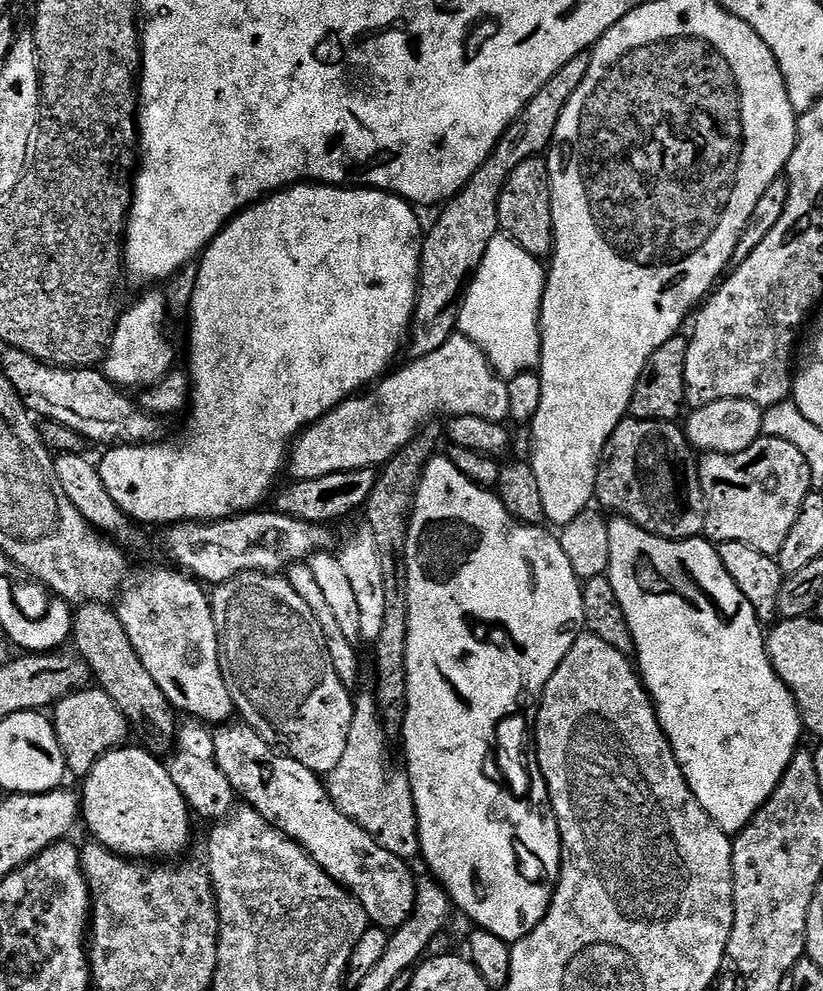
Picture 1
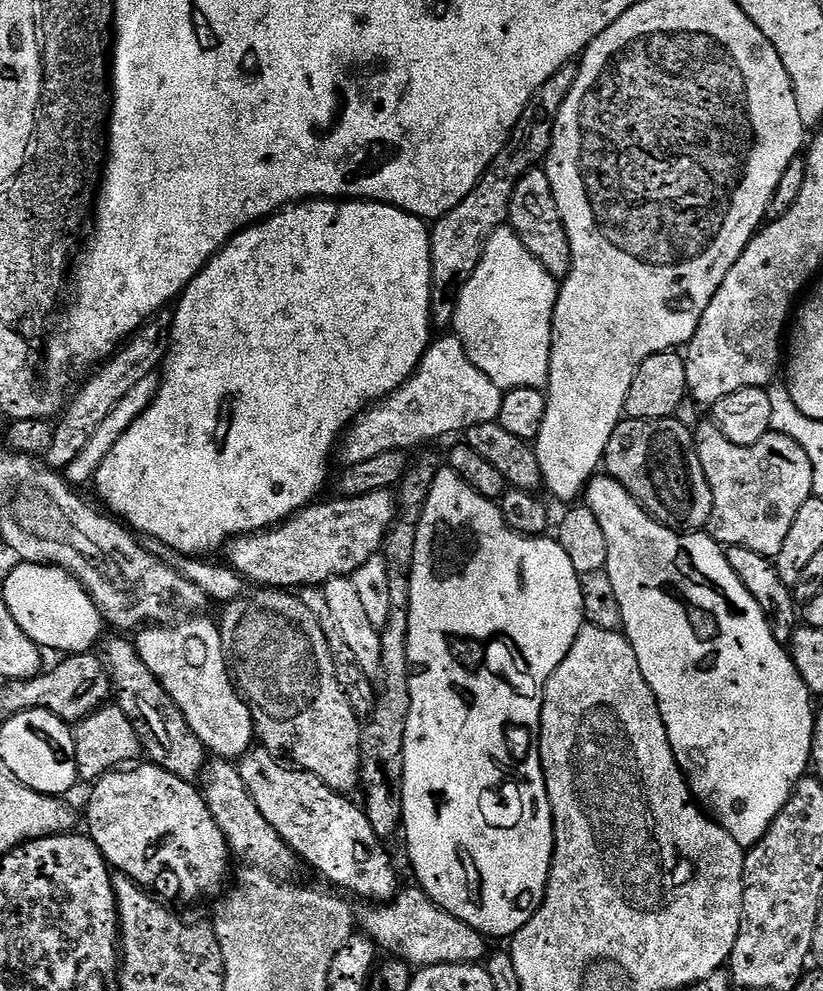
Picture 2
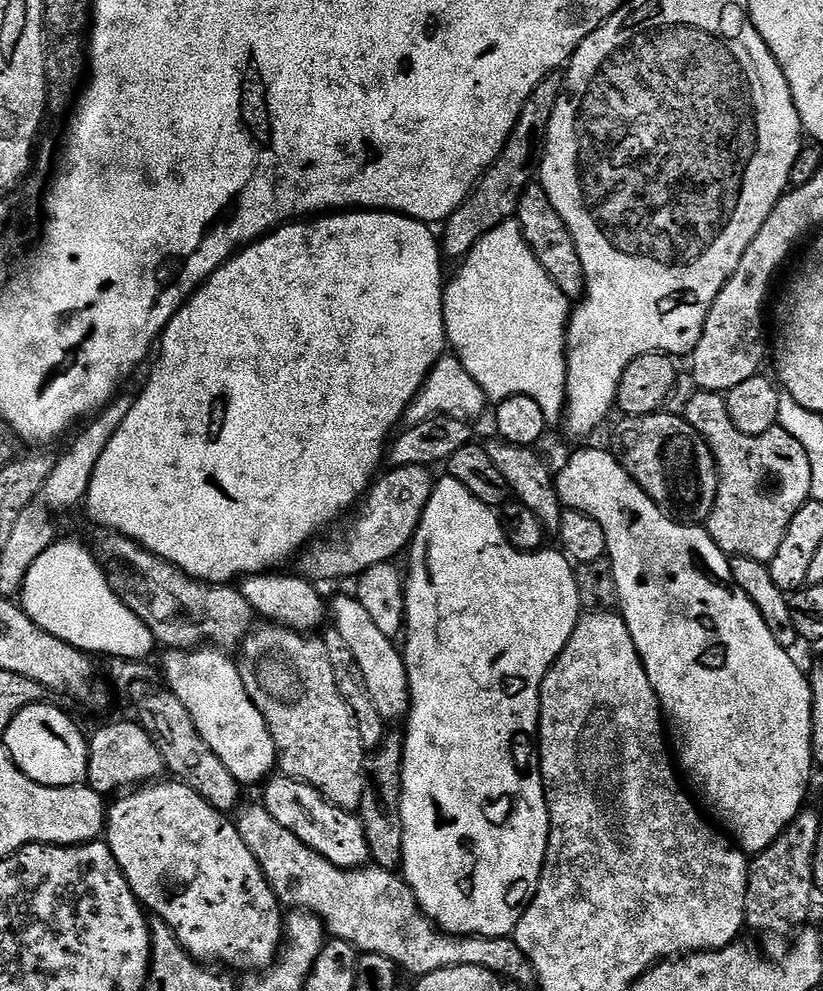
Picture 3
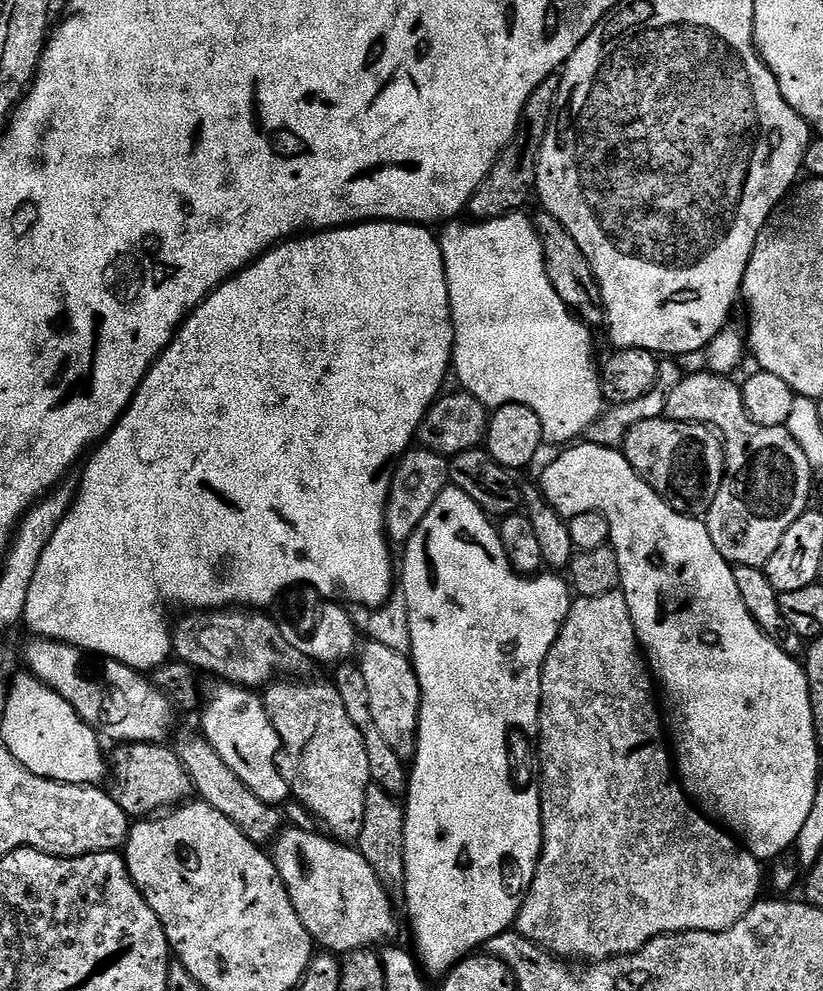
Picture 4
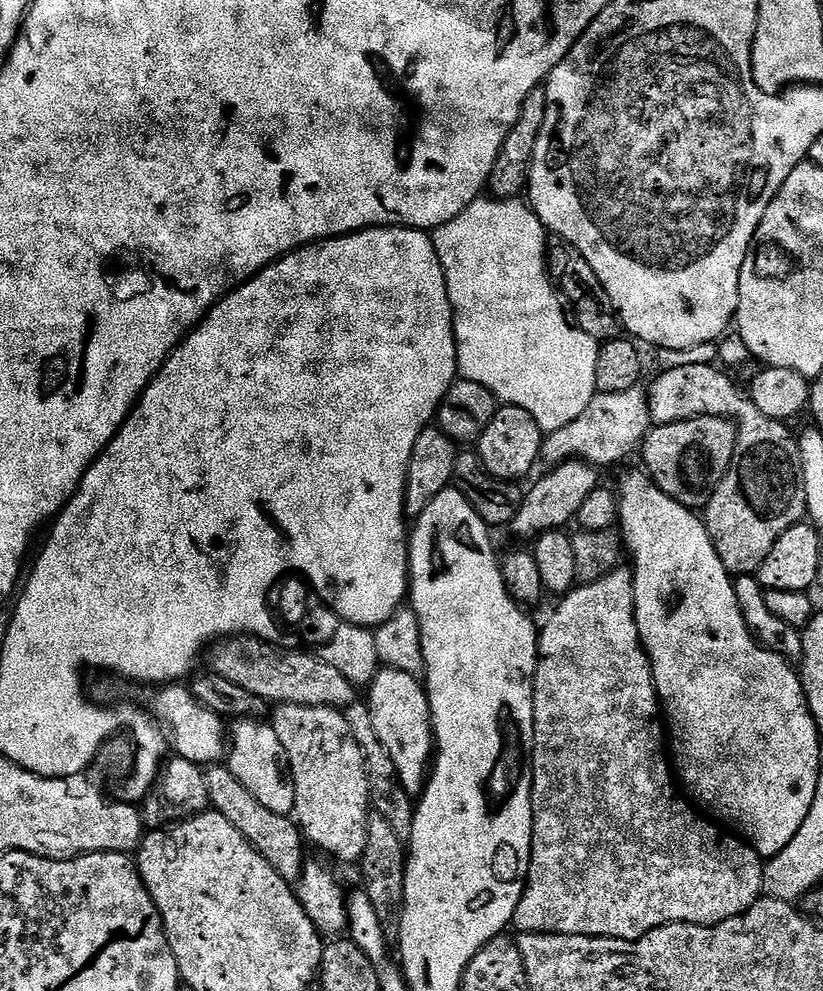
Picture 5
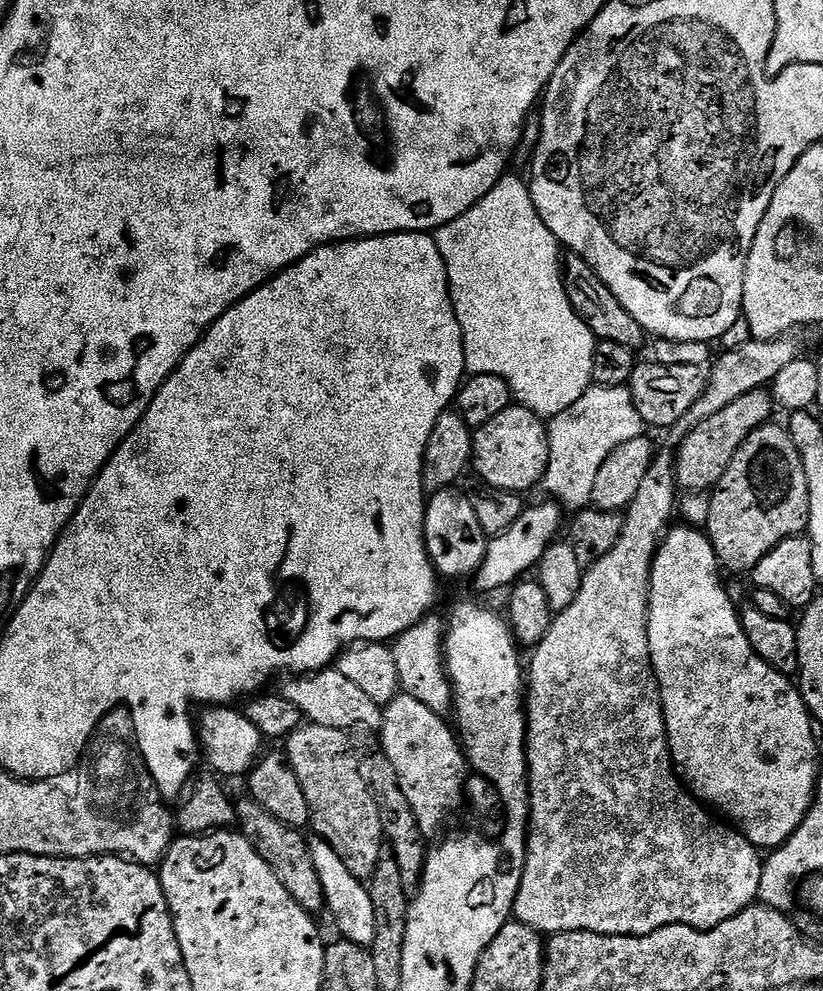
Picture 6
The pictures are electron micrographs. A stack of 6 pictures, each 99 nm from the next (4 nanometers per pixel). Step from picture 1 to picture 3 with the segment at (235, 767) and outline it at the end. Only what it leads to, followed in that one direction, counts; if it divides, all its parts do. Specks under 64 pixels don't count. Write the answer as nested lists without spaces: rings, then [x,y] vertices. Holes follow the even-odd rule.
[[[283,774],[273,775],[263,788],[262,803],[270,818],[274,818],[278,826],[286,826],[294,838],[310,846],[310,850],[326,858],[326,862],[339,868],[363,868],[369,863],[366,830],[359,815],[335,808],[318,790]]]

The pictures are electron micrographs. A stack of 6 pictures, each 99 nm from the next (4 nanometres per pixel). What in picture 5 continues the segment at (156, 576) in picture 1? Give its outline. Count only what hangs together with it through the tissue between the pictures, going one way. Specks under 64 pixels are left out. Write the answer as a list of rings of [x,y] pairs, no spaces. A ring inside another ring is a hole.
[[[237,720],[230,728],[230,743],[226,749],[226,767],[266,806],[266,810],[274,810],[274,814],[292,816],[294,806],[294,782],[288,767],[288,755],[284,752],[282,742],[278,742],[278,734],[271,723],[260,720]]]

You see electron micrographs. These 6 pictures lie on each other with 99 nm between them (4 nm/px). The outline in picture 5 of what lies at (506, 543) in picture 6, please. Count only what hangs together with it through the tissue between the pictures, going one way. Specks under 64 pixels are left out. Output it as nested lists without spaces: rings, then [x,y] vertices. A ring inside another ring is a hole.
[[[568,460],[565,464],[557,464],[524,493],[524,501],[513,518],[510,531],[528,542],[544,532],[554,532],[567,529],[568,523],[575,521],[590,494],[598,488],[596,482],[597,469],[593,465],[585,464],[582,460]]]

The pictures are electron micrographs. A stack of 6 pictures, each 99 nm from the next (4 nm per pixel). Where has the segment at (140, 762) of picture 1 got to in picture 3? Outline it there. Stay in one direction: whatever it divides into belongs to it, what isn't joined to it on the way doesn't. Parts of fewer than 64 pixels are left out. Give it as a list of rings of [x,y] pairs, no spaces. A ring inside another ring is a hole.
[[[153,782],[129,791],[121,800],[113,799],[106,812],[106,843],[132,893],[176,934],[180,945],[196,960],[221,960],[232,968],[252,968],[248,970],[271,968],[282,948],[286,916],[258,866],[258,858],[250,854],[250,846],[242,842],[242,834],[225,813],[206,803],[187,784],[164,783]]]

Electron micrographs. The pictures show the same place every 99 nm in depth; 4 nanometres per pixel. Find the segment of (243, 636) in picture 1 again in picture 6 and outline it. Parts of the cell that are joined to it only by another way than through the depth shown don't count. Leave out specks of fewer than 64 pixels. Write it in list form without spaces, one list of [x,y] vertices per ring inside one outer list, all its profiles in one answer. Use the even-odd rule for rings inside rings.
[[[301,723],[286,738],[286,762],[294,770],[302,794],[306,794],[311,831],[334,848],[351,874],[367,882],[372,879],[380,857],[385,855],[386,841],[378,802],[374,802],[374,794],[362,782],[360,756],[352,749],[348,736],[343,728]]]

